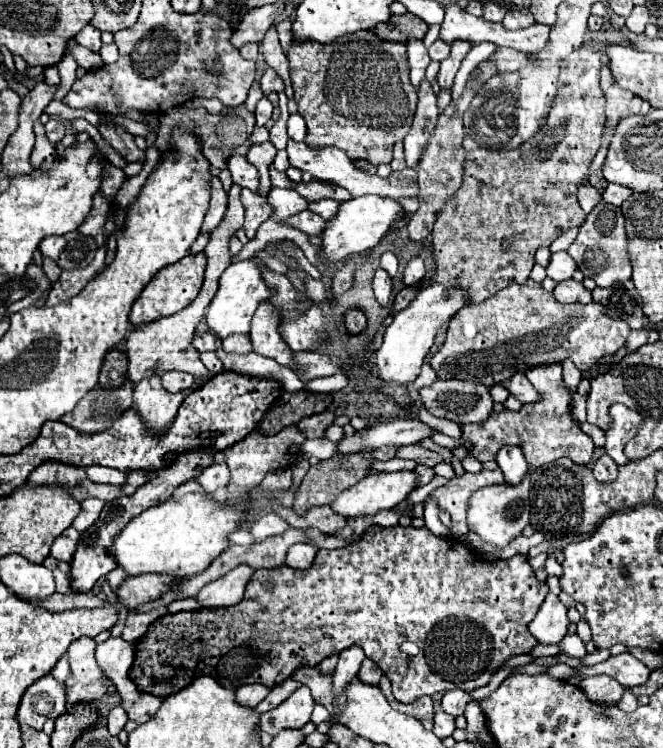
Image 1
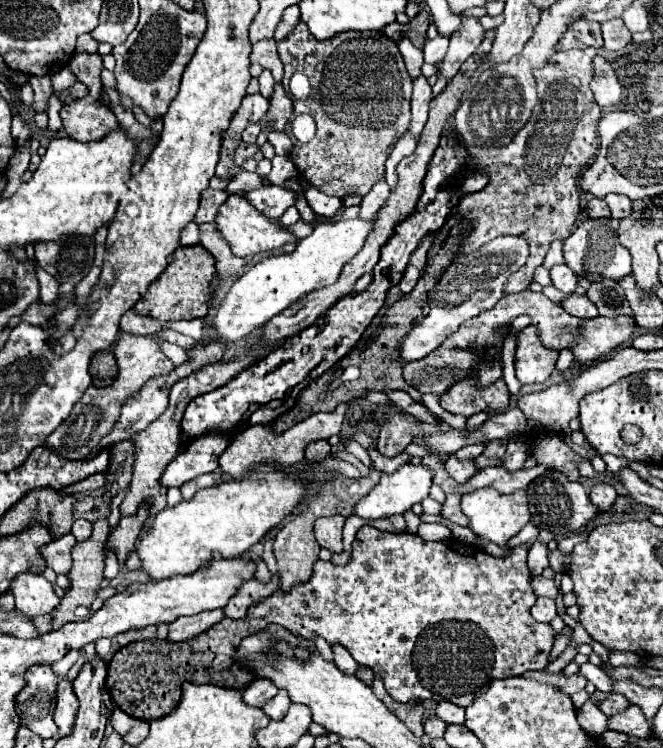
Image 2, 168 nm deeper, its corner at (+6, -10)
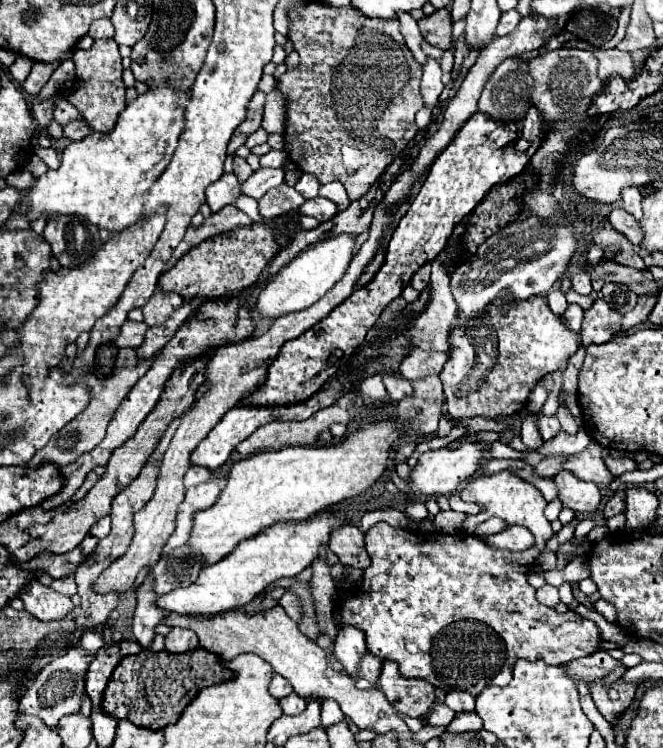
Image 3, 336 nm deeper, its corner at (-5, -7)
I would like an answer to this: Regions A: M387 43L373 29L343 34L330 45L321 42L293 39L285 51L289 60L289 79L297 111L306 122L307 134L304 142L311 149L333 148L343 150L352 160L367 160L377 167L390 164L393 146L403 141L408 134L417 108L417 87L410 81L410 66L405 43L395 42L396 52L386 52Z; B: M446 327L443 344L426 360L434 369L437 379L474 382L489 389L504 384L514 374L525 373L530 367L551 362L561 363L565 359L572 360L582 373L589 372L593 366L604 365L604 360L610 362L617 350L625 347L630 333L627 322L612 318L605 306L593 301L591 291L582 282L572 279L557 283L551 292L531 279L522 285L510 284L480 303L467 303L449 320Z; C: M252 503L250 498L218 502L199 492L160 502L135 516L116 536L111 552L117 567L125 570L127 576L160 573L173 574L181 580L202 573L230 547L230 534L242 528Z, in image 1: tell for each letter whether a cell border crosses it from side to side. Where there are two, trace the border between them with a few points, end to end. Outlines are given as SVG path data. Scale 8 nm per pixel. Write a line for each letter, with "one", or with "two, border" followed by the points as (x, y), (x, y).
A: one
B: two, border (553, 291), (552, 294), (562, 303), (589, 303), (592, 301)
C: one

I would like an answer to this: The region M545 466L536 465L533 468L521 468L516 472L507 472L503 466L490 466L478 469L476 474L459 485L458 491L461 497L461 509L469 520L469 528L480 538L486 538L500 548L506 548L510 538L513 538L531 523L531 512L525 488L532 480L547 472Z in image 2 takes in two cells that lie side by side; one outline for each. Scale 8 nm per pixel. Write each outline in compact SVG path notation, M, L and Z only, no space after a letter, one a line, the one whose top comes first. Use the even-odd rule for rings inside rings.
M536 465L533 468L521 468L516 472L507 472L503 466L490 466L478 469L476 474L459 485L460 497L480 488L494 488L500 494L512 494L516 490L525 489L532 480L547 472L545 466Z
M480 488L461 497L461 509L469 520L469 528L480 538L486 538L500 548L506 548L510 538L513 538L531 523L531 512L525 489L519 489L512 494L500 494L494 488Z

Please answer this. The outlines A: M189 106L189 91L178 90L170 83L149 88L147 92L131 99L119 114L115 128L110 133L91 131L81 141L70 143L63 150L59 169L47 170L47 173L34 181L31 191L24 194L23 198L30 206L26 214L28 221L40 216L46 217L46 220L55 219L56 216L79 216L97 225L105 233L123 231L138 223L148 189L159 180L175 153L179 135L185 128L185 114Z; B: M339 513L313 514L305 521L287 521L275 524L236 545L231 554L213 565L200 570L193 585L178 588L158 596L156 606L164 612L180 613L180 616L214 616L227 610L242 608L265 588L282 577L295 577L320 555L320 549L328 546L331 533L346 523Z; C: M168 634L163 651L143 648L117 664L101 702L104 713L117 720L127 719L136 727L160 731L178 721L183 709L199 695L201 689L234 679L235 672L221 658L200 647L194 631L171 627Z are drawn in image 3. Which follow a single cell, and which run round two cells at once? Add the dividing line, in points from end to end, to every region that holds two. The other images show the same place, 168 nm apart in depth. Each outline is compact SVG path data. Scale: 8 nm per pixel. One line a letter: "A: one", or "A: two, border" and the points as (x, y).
A: one
B: one
C: two, border (199, 645), (197, 648), (186, 652), (174, 653), (166, 649), (164, 650)

